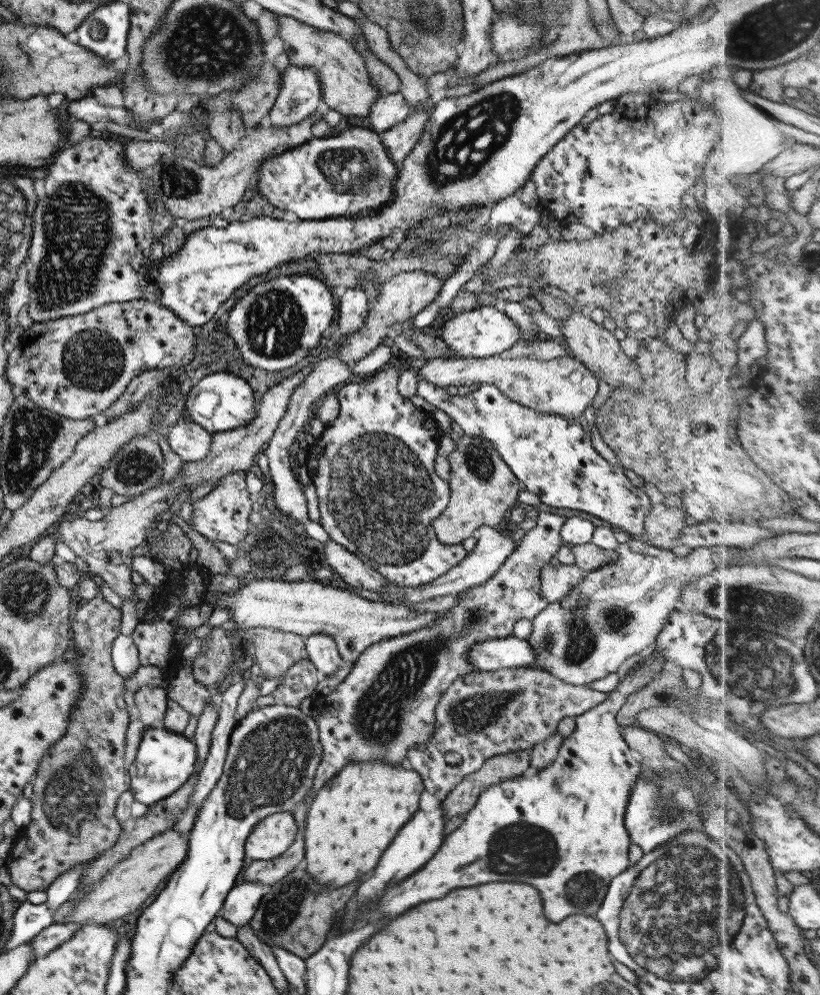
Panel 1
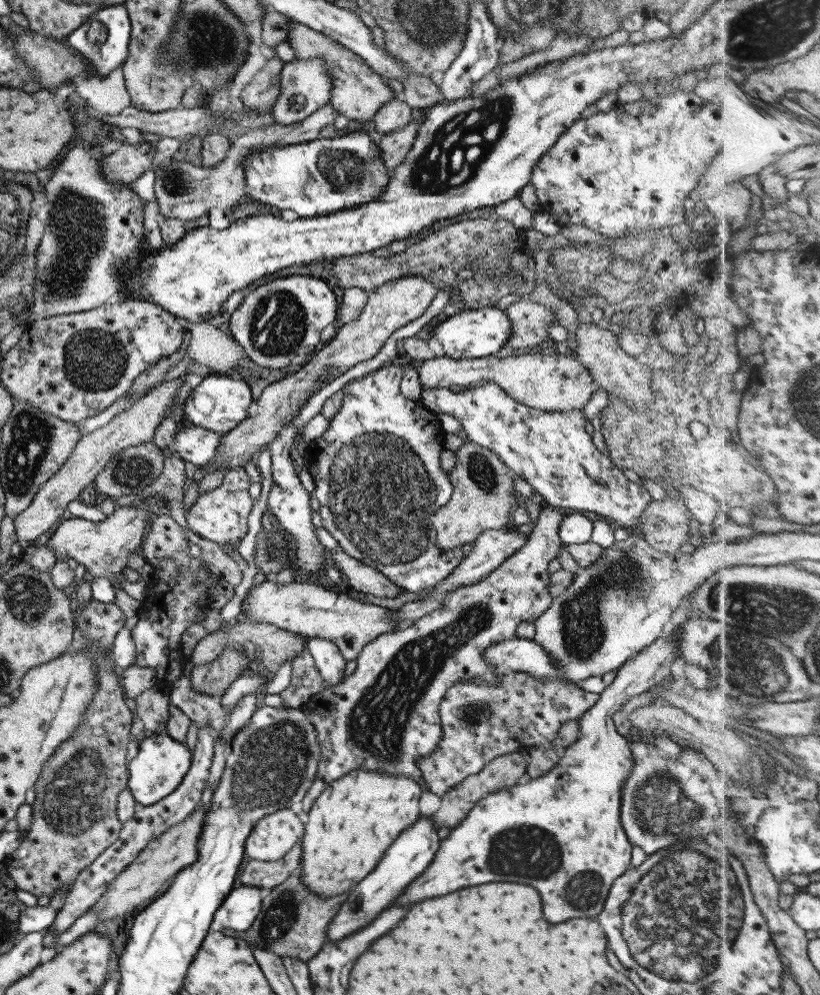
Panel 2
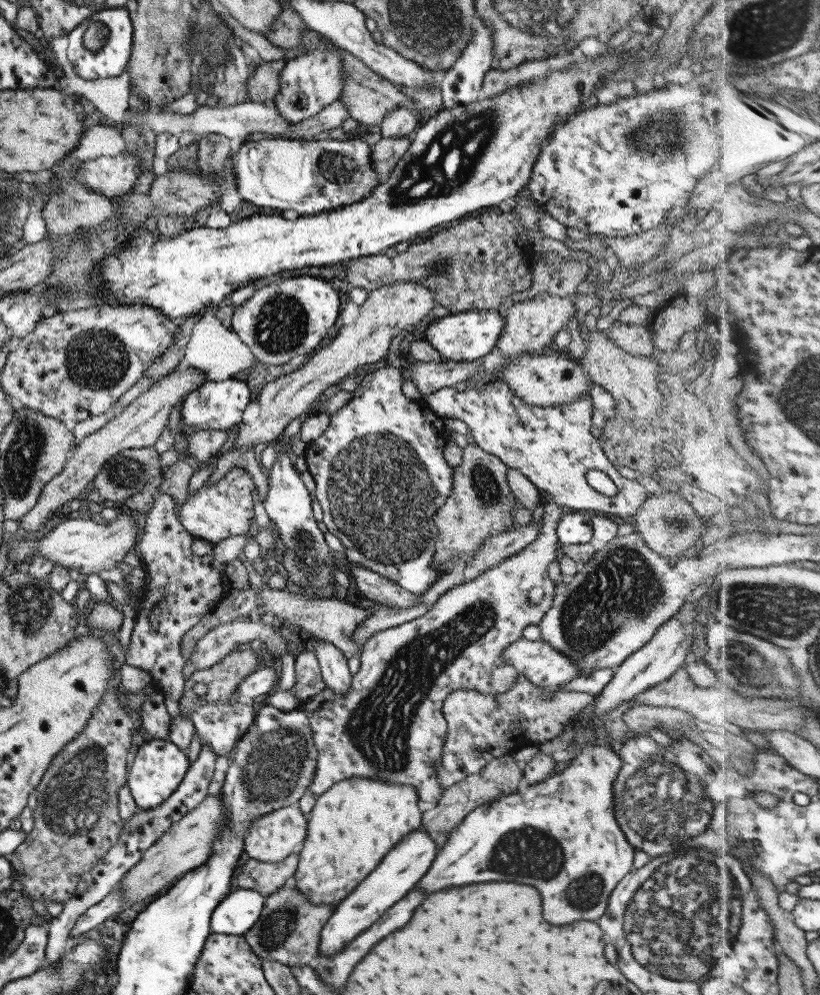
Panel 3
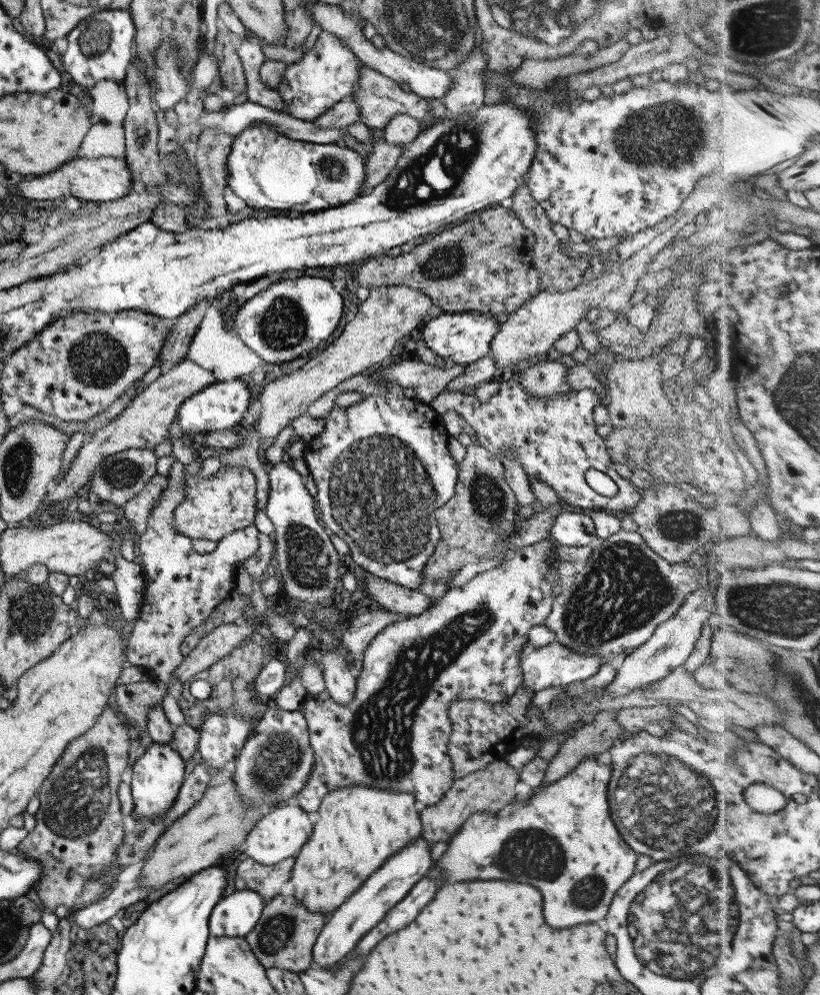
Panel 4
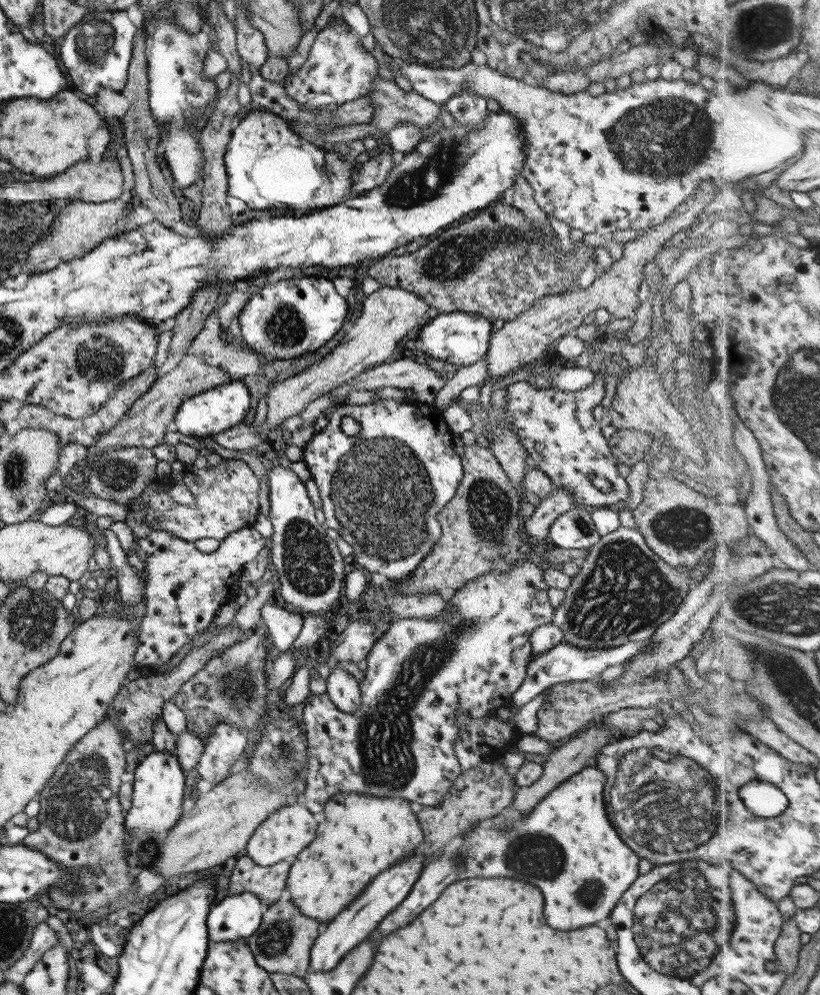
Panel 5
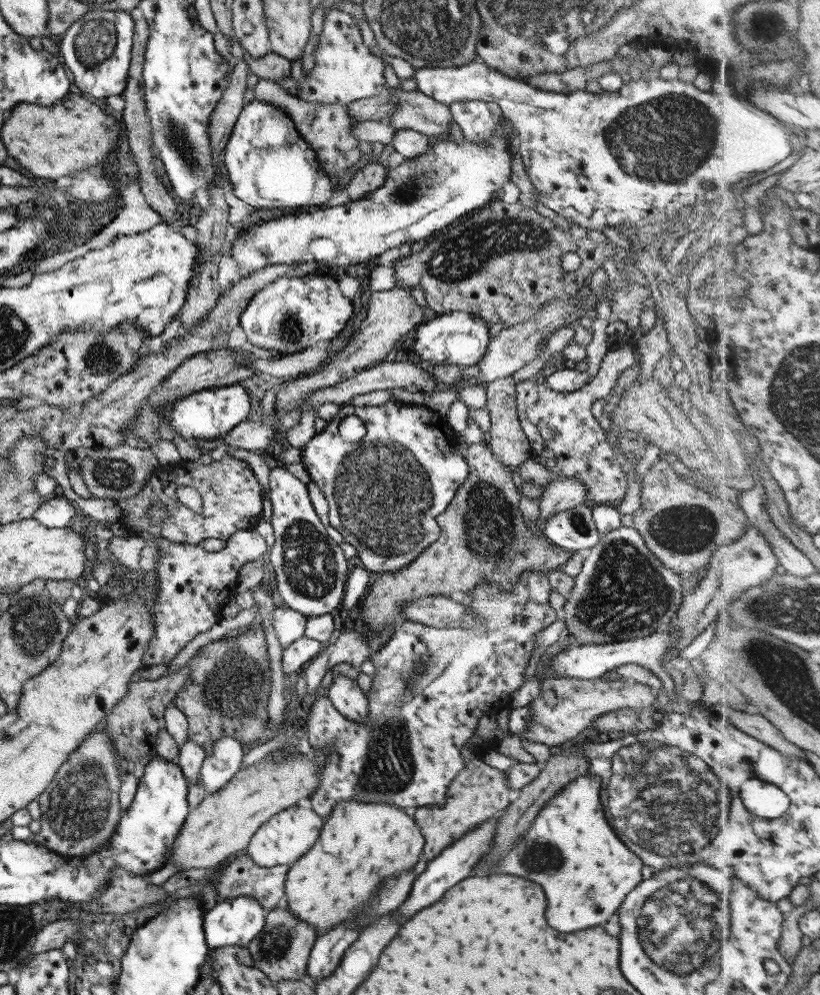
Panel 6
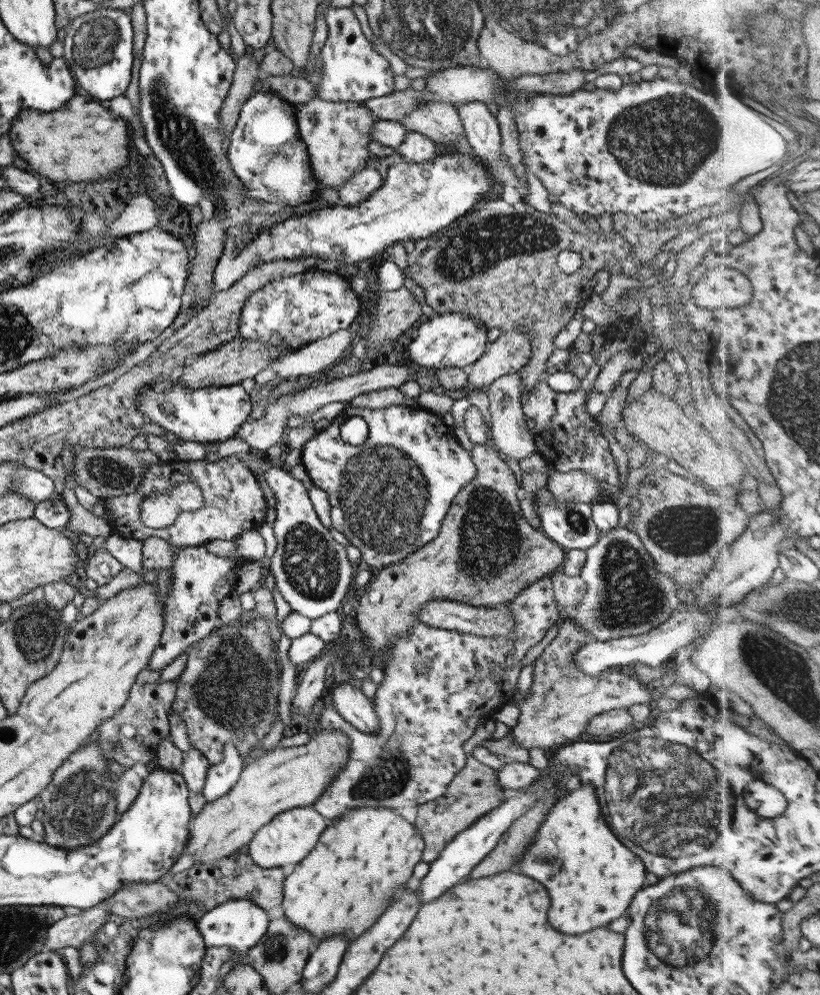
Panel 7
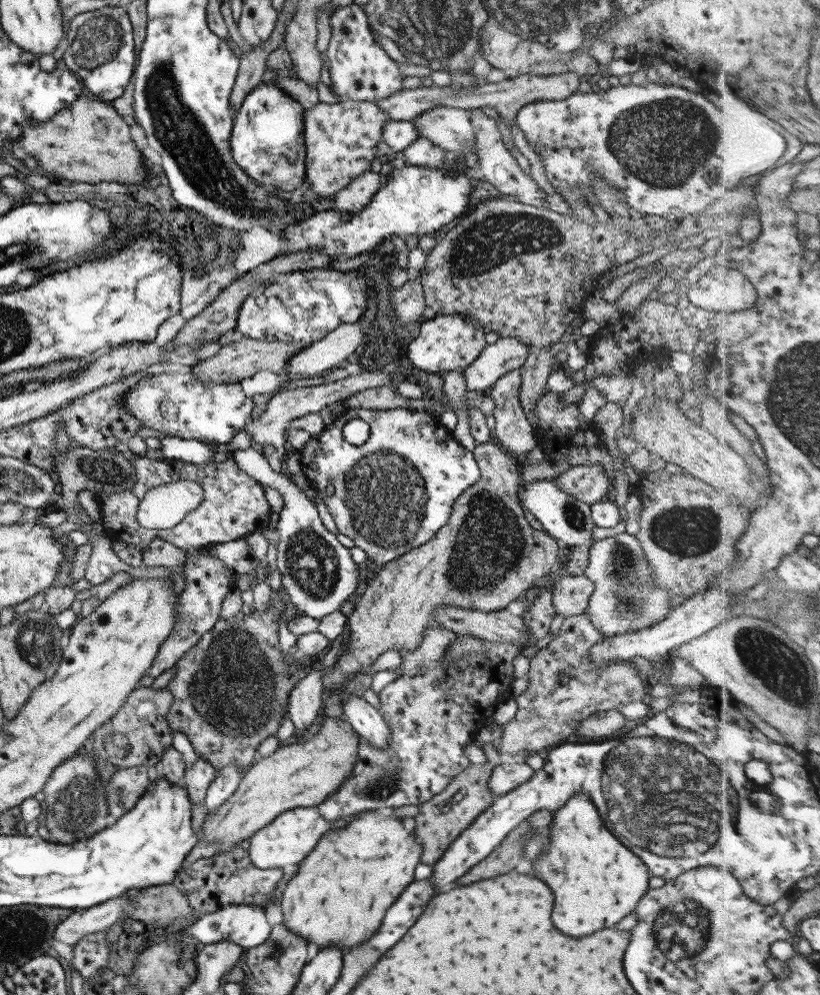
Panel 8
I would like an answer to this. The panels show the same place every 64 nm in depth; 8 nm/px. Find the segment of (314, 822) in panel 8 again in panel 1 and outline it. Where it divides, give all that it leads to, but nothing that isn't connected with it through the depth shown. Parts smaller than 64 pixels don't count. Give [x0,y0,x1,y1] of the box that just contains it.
[245,811,297,861]

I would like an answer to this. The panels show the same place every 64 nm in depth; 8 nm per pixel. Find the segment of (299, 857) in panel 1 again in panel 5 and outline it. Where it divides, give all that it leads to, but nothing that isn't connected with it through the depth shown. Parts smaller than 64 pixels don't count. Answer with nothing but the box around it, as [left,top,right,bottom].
[228,854,290,906]

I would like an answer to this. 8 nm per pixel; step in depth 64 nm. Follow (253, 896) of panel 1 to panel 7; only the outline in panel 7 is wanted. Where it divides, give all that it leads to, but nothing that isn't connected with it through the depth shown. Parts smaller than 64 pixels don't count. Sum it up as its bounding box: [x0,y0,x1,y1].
[197,899,268,976]

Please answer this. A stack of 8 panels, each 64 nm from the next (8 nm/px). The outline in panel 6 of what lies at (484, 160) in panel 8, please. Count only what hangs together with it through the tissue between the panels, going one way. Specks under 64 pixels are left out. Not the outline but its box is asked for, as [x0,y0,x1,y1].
[449,100,498,143]

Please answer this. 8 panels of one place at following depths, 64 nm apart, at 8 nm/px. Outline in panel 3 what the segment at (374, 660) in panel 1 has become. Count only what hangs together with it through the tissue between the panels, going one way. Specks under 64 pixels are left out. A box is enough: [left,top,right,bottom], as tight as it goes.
[298,500,563,814]

